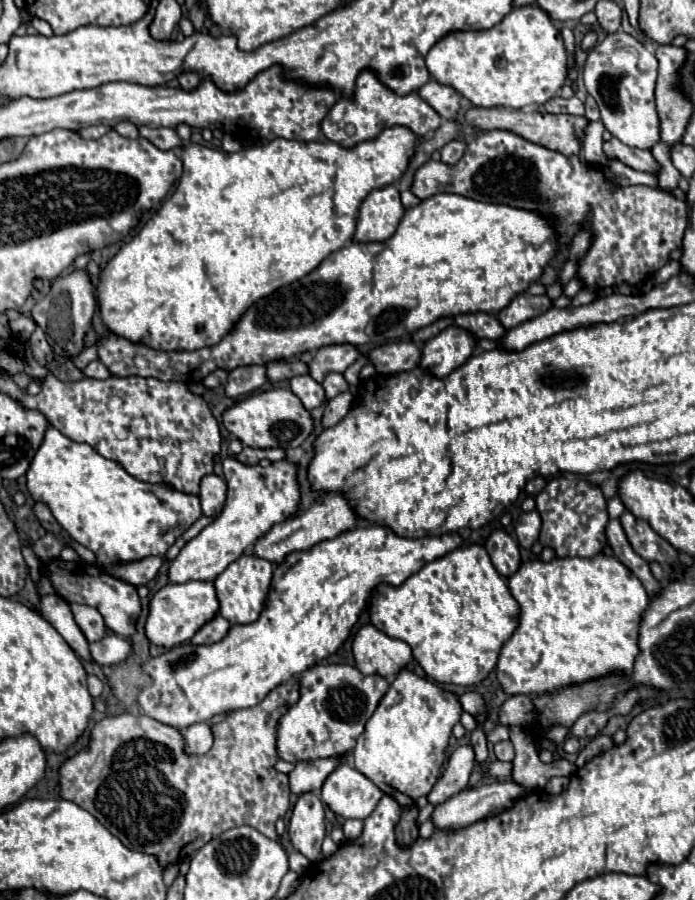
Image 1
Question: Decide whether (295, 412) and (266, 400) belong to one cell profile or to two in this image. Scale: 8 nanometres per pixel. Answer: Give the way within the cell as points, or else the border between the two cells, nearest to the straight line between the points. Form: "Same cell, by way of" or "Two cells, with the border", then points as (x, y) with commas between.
Same cell, by way of (282, 405)

